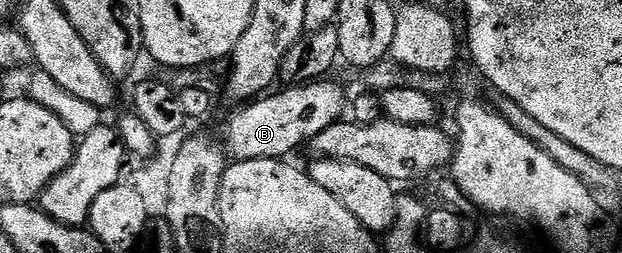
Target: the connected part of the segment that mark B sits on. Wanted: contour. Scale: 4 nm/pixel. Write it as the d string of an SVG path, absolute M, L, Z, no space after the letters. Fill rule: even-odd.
M313 81L303 85L292 85L288 91L277 95L265 94L249 102L232 119L232 128L228 131L226 151L233 160L242 159L284 159L291 151L303 148L322 129L341 122L346 115L344 91L336 83Z

